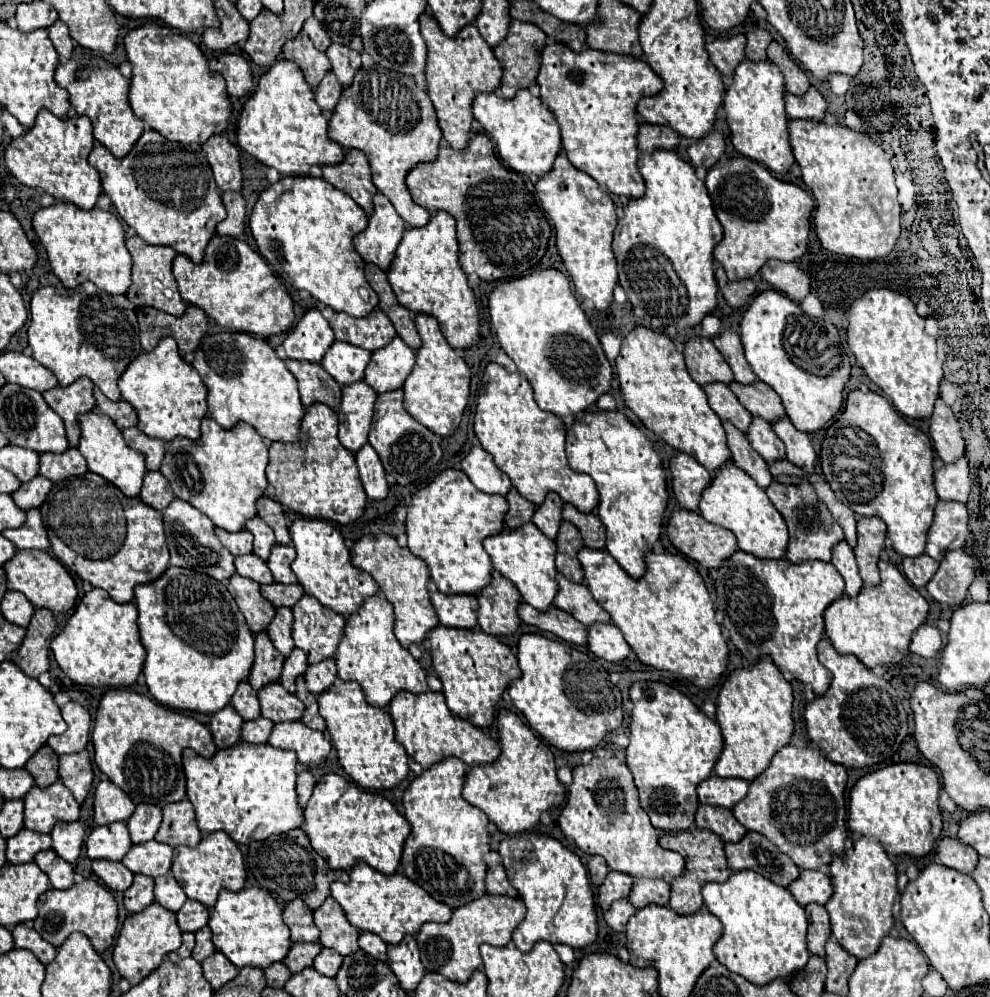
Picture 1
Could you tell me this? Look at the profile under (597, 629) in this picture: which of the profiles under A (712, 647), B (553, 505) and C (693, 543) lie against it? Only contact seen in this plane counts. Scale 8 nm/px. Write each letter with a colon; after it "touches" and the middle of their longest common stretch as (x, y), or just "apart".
A: touches (623, 636)
B: apart
C: apart

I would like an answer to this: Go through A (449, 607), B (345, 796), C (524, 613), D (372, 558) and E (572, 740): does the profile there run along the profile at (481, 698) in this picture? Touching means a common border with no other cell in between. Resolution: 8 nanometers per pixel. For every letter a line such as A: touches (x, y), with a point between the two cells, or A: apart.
A: touches (457, 627)
B: apart
C: apart
D: touches (429, 630)
E: touches (518, 676)

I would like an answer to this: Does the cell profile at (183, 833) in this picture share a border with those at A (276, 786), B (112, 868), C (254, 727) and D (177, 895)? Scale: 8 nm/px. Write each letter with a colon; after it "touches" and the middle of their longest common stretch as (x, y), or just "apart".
A: touches (194, 815)
B: apart
C: apart
D: apart

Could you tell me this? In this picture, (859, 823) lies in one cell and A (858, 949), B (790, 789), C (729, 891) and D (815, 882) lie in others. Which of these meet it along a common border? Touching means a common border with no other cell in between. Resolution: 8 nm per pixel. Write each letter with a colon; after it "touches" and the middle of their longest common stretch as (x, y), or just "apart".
A: touches (880, 843)
B: touches (846, 821)
C: apart
D: apart

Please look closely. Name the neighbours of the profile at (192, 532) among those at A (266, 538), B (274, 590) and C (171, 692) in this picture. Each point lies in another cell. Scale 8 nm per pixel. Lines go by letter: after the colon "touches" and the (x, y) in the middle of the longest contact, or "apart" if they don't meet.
A: apart
B: apart
C: touches (199, 571)

